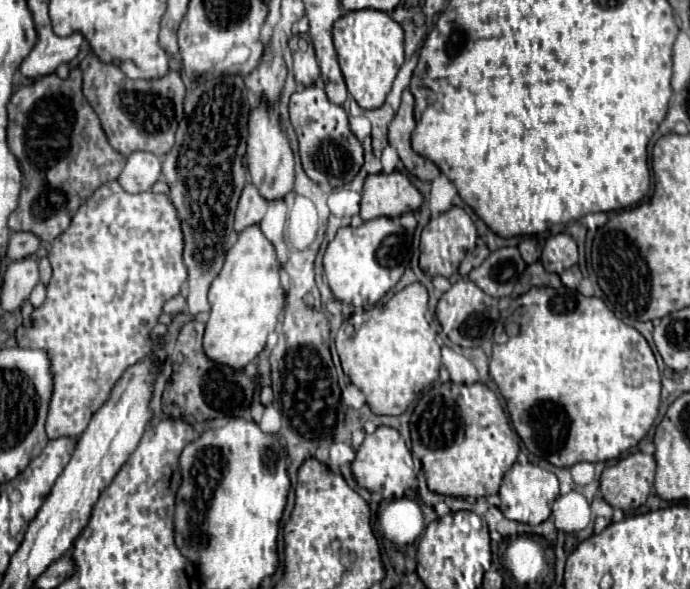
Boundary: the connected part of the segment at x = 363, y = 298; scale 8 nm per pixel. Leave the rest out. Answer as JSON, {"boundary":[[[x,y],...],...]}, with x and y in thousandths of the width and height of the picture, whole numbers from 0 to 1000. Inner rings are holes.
{"boundary":[[[545,370],[519,387],[493,387],[470,428],[470,462],[484,506],[513,520],[545,516],[565,489],[574,486],[591,445],[594,418],[588,390],[577,370]]]}

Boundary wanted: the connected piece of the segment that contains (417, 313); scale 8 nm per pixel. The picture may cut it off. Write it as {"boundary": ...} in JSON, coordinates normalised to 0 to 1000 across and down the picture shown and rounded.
{"boundary":[[[609,479],[588,486],[574,496],[559,516],[545,516],[536,526],[510,533],[487,570],[487,594],[499,625],[499,635],[507,638],[510,652],[522,659],[530,672],[530,683],[542,703],[583,703],[594,689],[594,683],[609,669],[617,655],[635,645],[638,628],[638,587],[632,572],[639,564],[639,553],[630,533],[620,540],[622,499]]]}

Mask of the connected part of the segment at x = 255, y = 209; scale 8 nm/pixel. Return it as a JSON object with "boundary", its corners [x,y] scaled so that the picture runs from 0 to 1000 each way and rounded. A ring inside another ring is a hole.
{"boundary":[[[357,309],[345,353],[342,353],[342,374],[339,374],[339,390],[351,394],[357,384],[377,380],[383,363],[386,363],[388,343],[377,333],[371,316],[365,309]]]}

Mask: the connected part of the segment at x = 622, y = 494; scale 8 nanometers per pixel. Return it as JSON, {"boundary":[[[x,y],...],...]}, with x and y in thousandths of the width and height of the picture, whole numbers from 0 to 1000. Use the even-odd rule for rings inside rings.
{"boundary":[[[919,767],[887,791],[878,791],[870,808],[870,835],[887,862],[928,862],[948,822],[948,774]]]}

